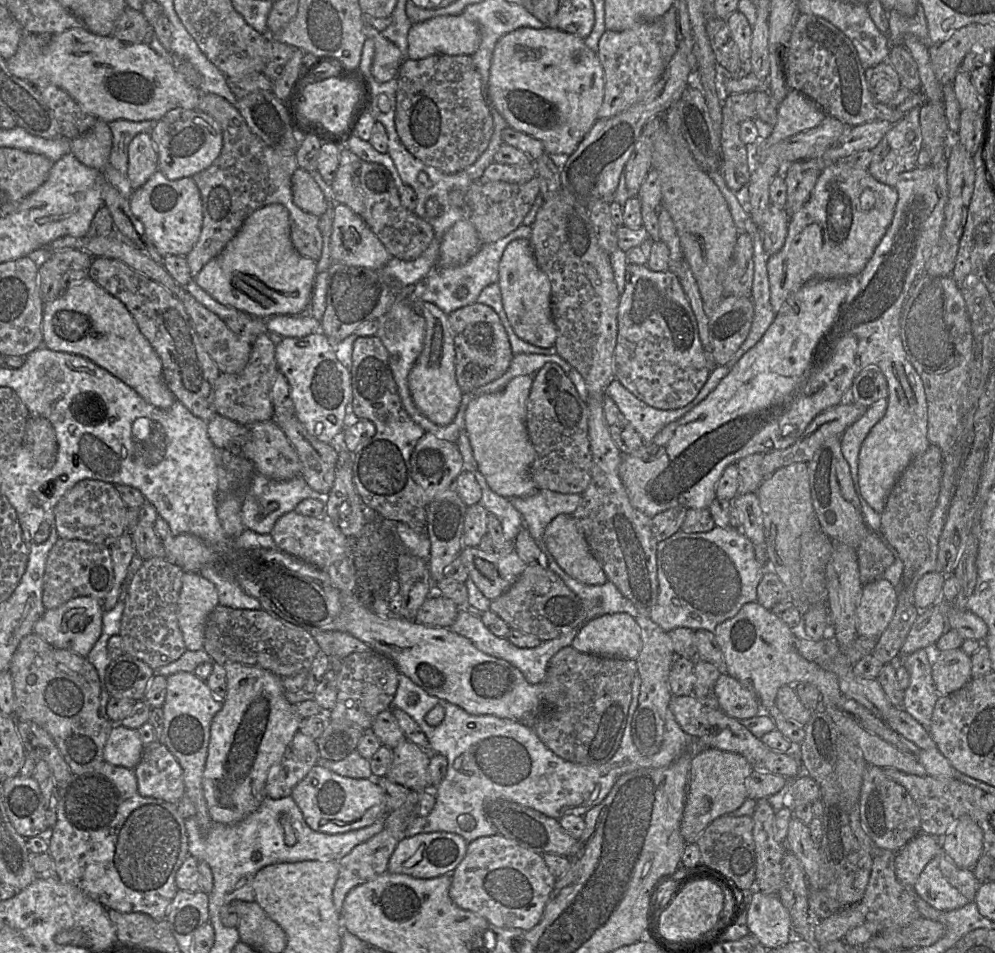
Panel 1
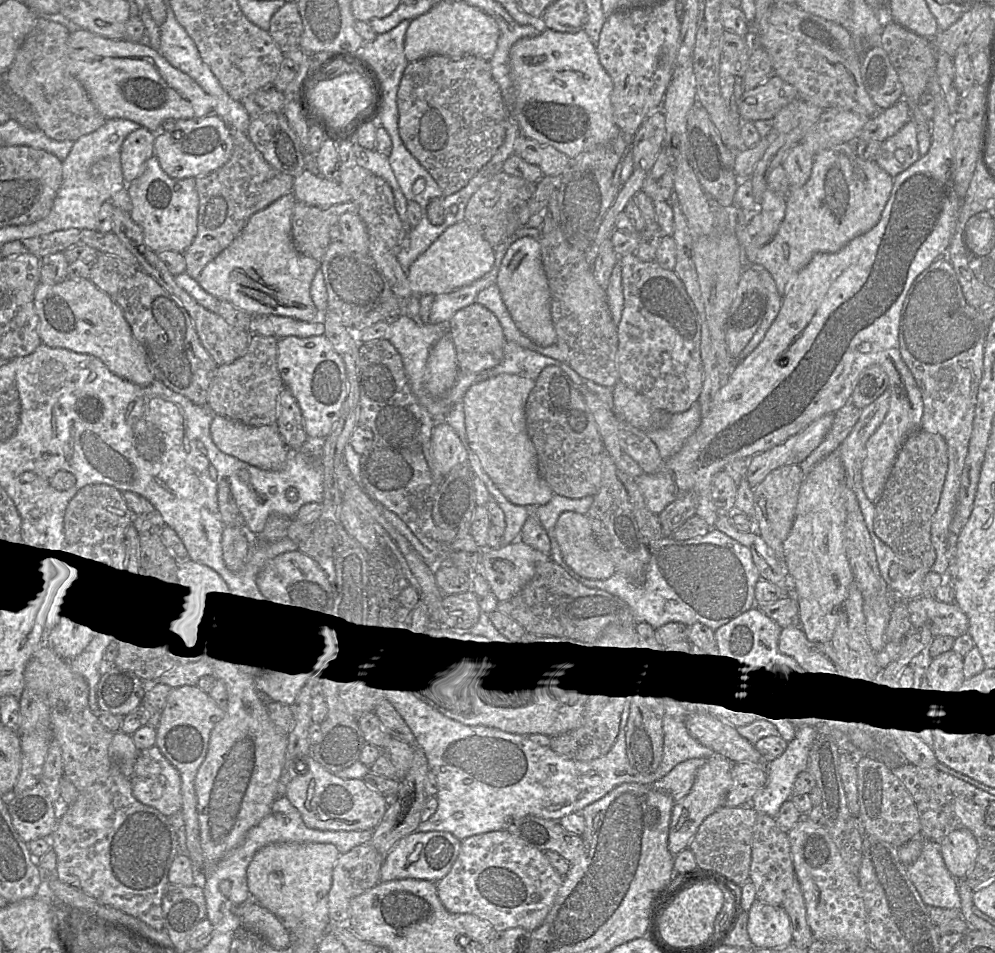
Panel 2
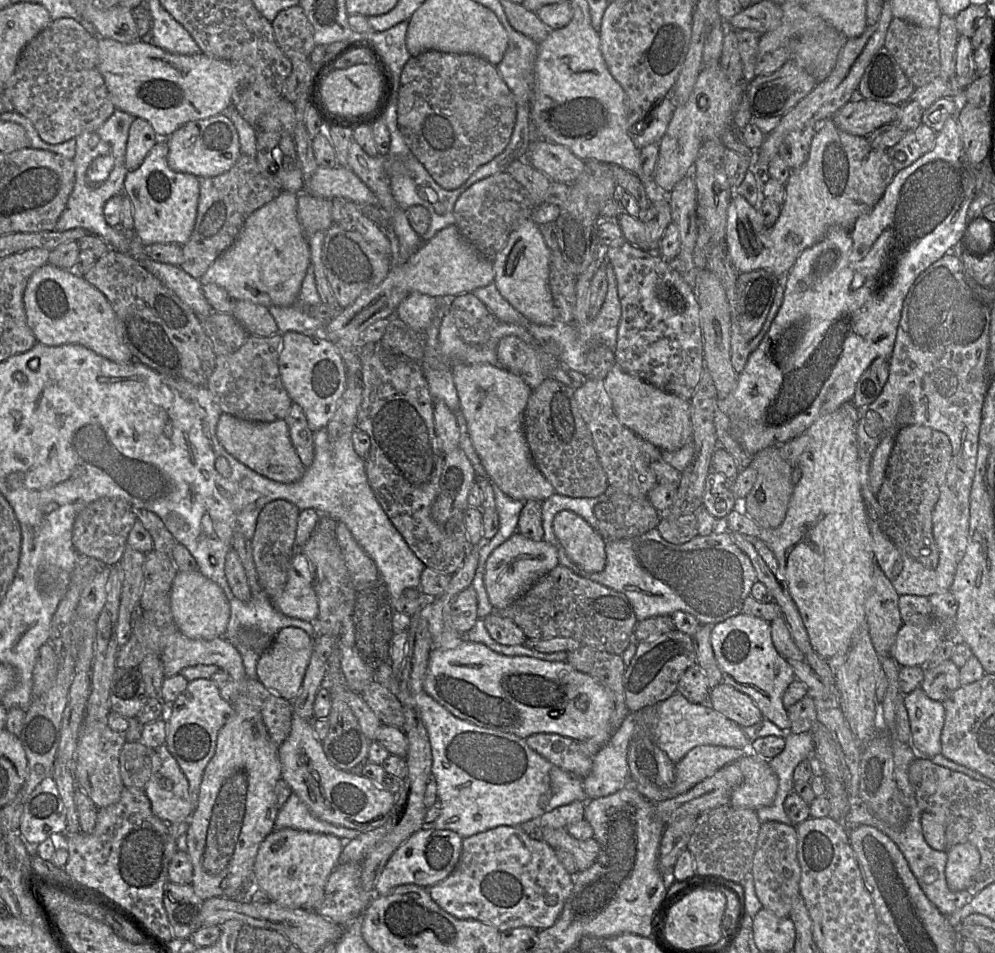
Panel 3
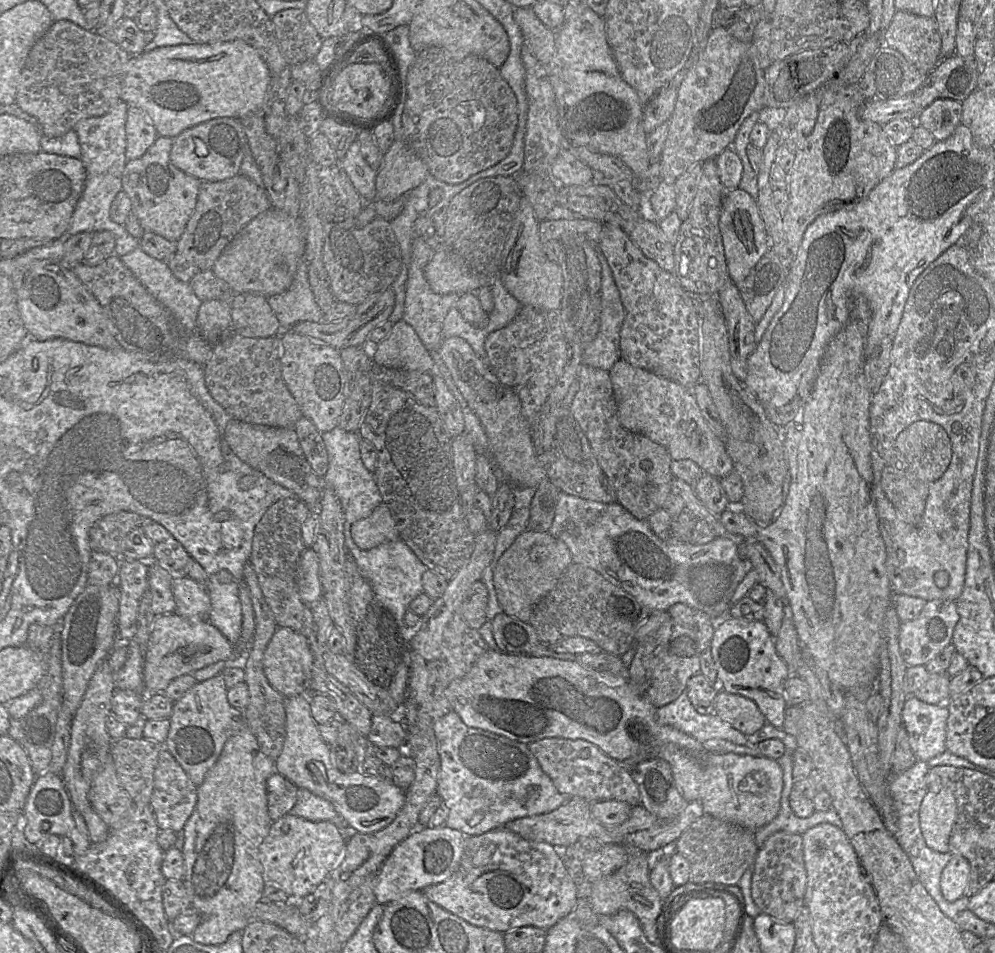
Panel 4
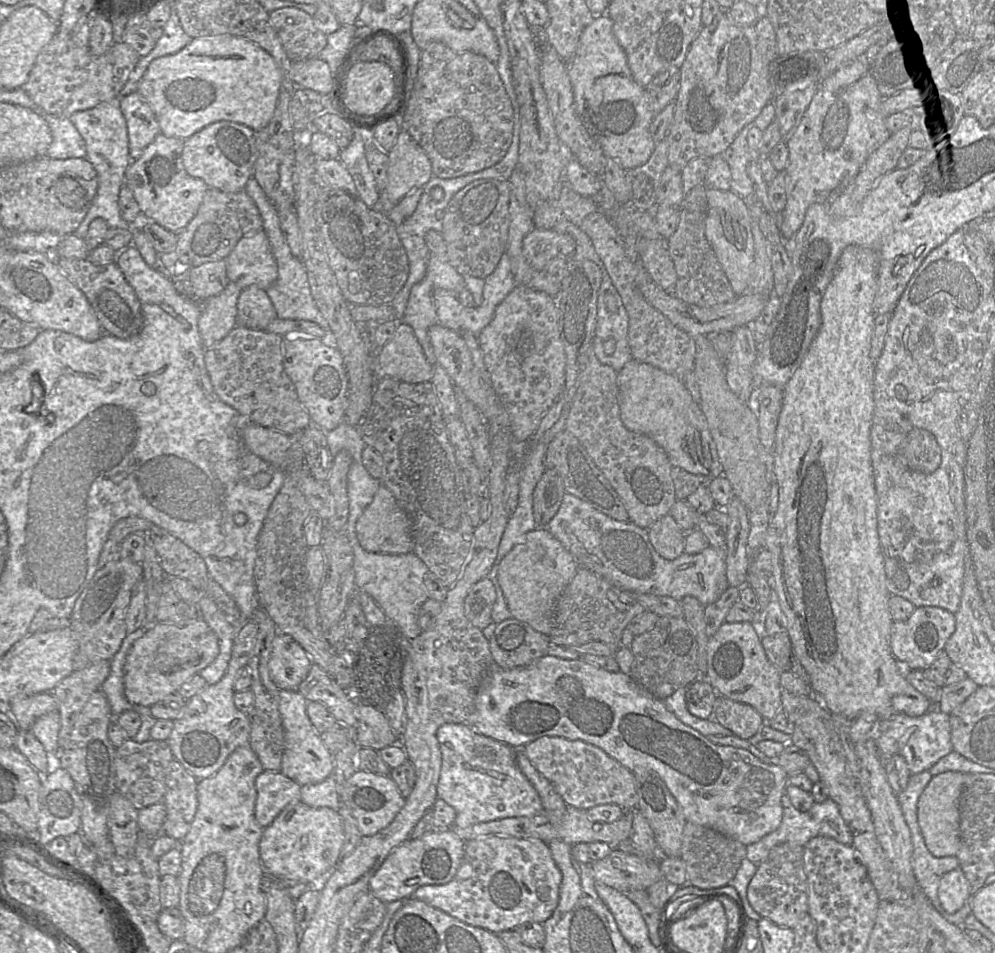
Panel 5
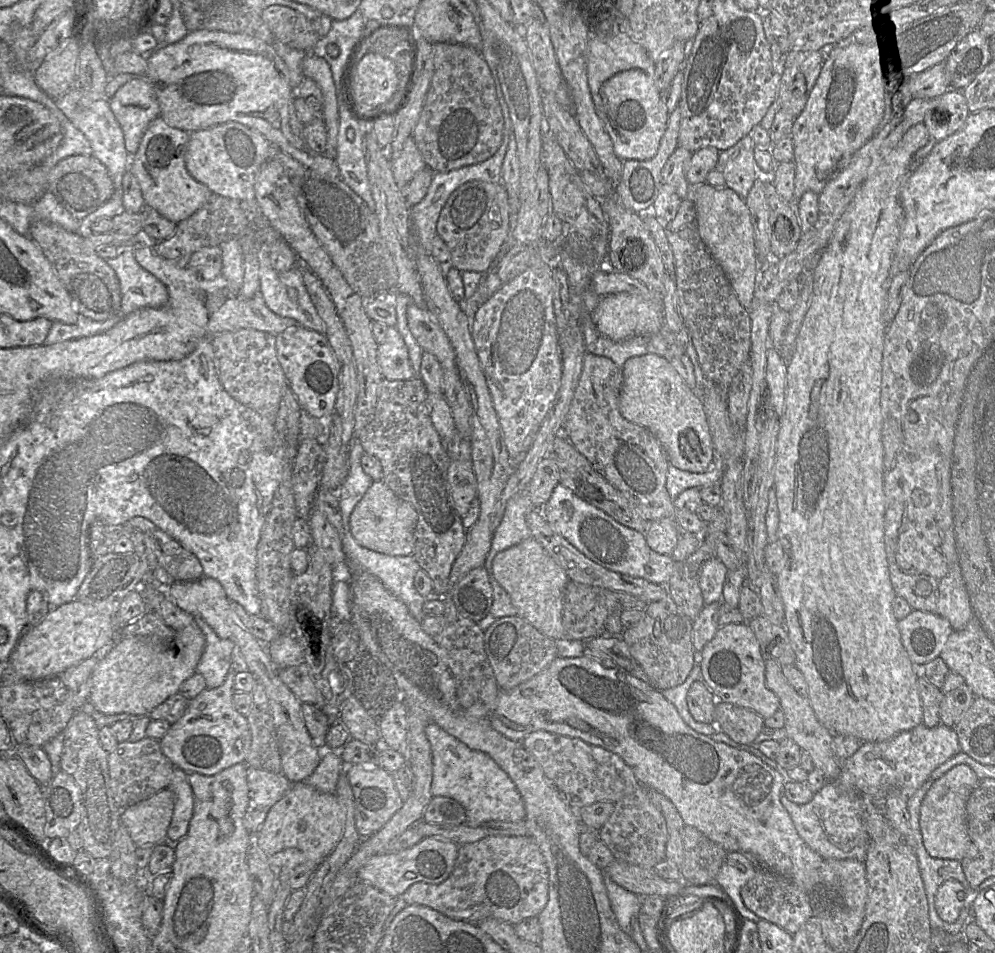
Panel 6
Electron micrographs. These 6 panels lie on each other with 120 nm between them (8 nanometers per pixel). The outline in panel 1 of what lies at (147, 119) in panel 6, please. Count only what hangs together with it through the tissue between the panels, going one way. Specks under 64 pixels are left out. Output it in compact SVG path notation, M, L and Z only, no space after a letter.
M150 133L136 135L128 146L127 177L133 191L142 187L157 170L158 153Z

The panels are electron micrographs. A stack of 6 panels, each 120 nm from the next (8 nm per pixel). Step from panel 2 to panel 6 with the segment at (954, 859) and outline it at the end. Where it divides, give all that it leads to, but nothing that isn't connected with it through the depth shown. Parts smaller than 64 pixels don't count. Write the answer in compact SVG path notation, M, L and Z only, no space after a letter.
M944 881L935 896L935 907L939 917L948 923L955 922L966 904L967 894L968 890L959 881Z

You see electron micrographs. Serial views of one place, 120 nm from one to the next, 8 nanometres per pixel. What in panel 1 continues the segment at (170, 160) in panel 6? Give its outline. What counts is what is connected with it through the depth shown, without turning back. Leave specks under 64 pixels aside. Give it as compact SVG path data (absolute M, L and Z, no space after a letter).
M160 170L130 198L133 215L141 221L145 234L161 257L187 256L200 237L203 210L200 190L193 177L168 179Z

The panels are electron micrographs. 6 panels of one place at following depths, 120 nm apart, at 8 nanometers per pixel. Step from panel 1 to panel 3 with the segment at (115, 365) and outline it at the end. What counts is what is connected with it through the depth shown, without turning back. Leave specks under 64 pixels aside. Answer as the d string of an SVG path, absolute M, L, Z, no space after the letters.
M43 265L29 278L23 295L26 317L38 343L47 346L79 344L117 363L129 363L134 357L119 332L116 314L105 295L74 270Z

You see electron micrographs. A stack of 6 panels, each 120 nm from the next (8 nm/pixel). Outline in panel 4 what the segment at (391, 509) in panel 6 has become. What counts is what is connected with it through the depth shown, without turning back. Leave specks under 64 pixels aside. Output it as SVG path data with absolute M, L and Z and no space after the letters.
M382 502L368 517L353 524L352 537L360 549L370 550L400 539L400 534L389 508Z

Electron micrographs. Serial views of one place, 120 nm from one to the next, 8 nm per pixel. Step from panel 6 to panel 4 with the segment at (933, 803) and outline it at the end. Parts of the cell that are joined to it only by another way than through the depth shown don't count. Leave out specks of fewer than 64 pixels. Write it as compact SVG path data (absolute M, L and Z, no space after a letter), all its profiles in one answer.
M948 788L928 791L920 807L920 827L927 846L937 852L950 851L949 840L956 820L955 796Z

